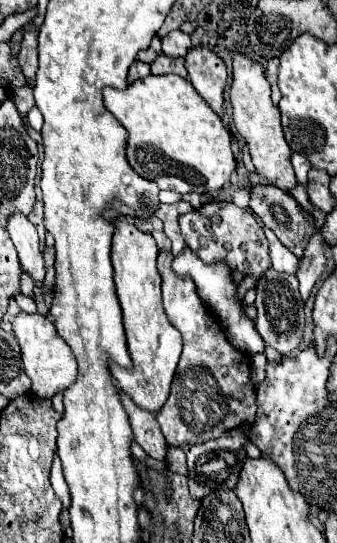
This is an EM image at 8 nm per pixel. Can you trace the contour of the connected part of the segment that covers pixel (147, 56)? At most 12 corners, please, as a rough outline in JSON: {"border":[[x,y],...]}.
{"border":[[153,37],[151,45],[139,51],[137,59],[153,63],[161,55],[161,41]]}

